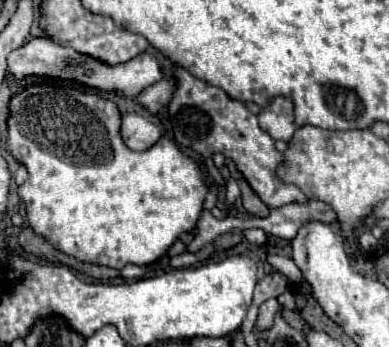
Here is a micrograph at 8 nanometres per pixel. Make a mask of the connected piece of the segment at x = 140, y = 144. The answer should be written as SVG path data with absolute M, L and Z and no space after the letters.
M128 113L122 117L120 135L128 149L146 151L160 139L160 129L154 123L150 123L148 119L144 119L142 115Z

